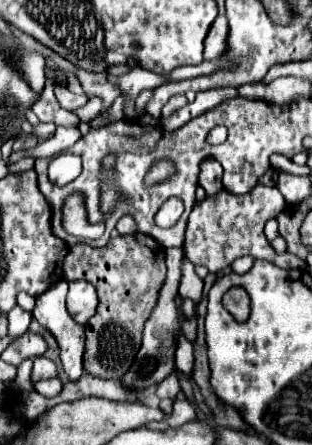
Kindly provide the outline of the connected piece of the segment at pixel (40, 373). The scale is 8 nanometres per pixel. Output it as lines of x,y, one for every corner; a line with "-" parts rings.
38,357
34,359
34,371
32,371
32,382
35,384
41,379
50,379
50,377
58,377
56,365
54,361
50,361
48,357

